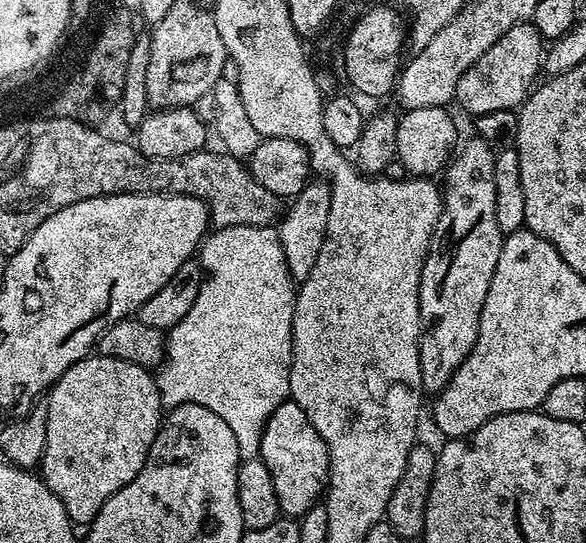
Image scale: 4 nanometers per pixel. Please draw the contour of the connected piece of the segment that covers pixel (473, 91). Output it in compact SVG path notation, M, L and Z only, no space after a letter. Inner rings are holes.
M528 22L513 26L513 30L501 34L501 38L497 38L497 42L493 42L493 46L489 46L489 50L485 50L485 54L481 54L465 74L461 74L454 103L460 104L471 118L493 114L494 111L518 109L532 91L535 75L540 75L544 59L545 41L534 24Z

